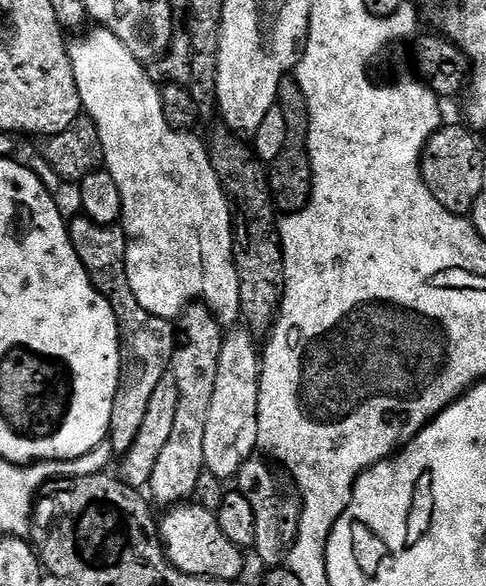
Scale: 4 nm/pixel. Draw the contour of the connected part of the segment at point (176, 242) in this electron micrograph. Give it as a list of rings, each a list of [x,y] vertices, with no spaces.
[[[92,27],[85,37],[80,37],[76,42],[72,41],[68,46],[68,58],[70,67],[74,71],[74,83],[78,87],[81,110],[92,120],[94,127],[98,127],[98,137],[102,139],[102,151],[104,159],[103,168],[107,169],[110,175],[114,175],[114,183],[118,183],[118,191],[122,191],[122,228],[128,237],[126,247],[126,275],[130,279],[130,291],[134,291],[134,299],[150,311],[150,315],[158,315],[162,319],[175,322],[187,305],[199,303],[208,308],[216,316],[222,327],[235,326],[241,320],[241,291],[239,290],[238,271],[232,254],[232,210],[228,208],[228,200],[220,186],[218,175],[212,166],[212,160],[208,157],[208,147],[203,140],[199,141],[192,133],[179,133],[172,129],[168,117],[164,114],[164,101],[160,98],[161,90],[157,82],[148,78],[147,68],[126,47],[109,29],[103,27]]]

